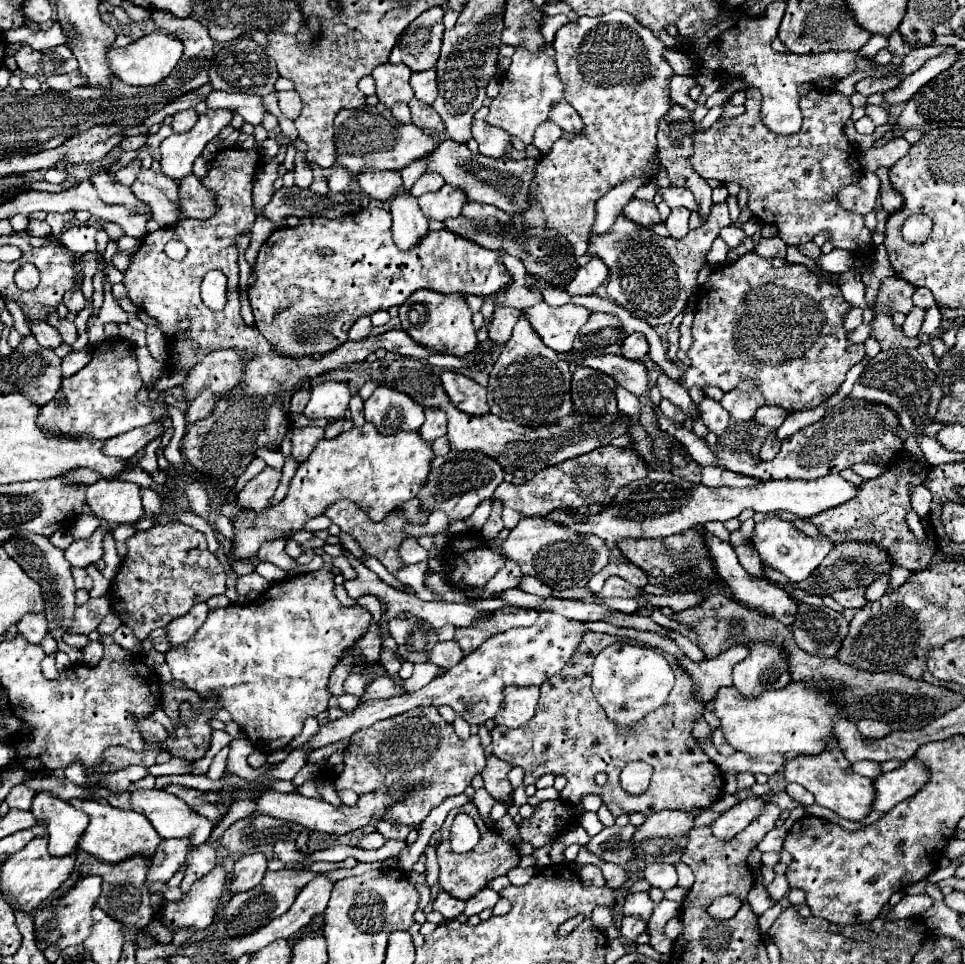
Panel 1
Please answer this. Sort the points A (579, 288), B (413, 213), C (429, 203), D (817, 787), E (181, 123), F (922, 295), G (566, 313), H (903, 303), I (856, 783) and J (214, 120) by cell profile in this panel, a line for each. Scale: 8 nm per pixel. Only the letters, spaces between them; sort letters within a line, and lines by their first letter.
A
B
C
D I
E
F
G
H
J

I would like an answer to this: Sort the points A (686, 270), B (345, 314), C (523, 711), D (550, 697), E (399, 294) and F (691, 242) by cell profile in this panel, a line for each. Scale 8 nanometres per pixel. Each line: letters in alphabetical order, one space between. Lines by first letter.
A F
B E
C
D

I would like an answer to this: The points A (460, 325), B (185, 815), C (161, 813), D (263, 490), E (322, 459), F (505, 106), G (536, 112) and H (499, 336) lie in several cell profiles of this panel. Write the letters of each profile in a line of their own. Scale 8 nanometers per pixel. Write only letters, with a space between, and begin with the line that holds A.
A
B C
D
E
F G
H

